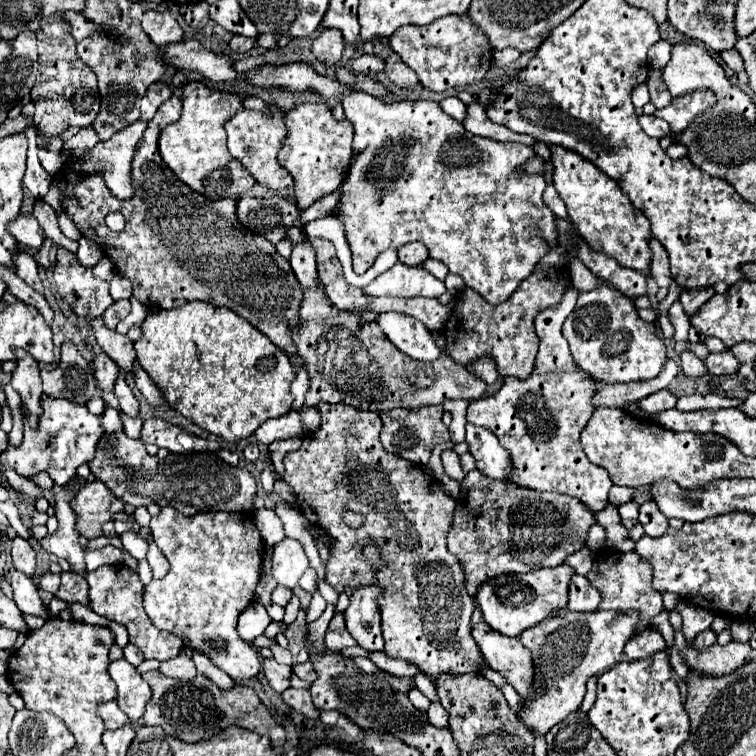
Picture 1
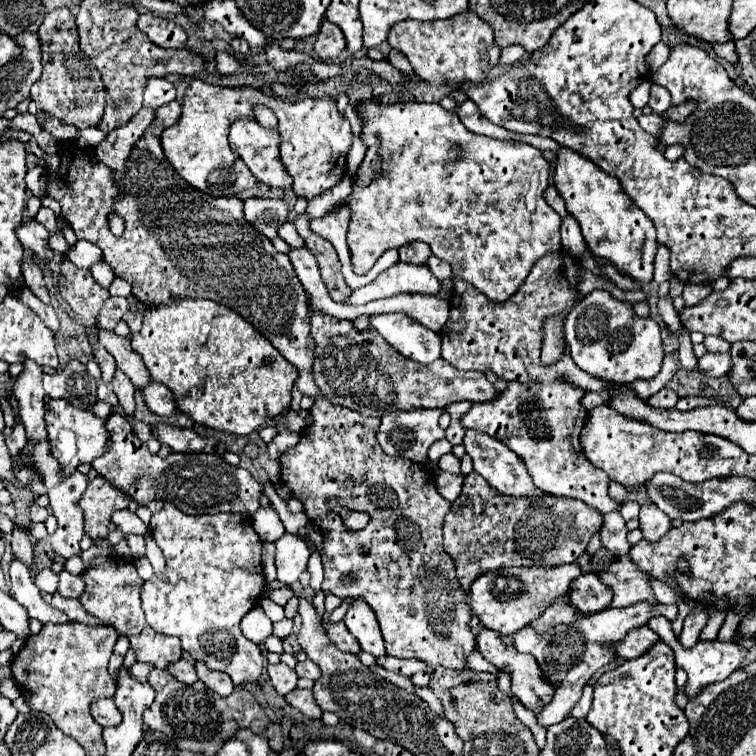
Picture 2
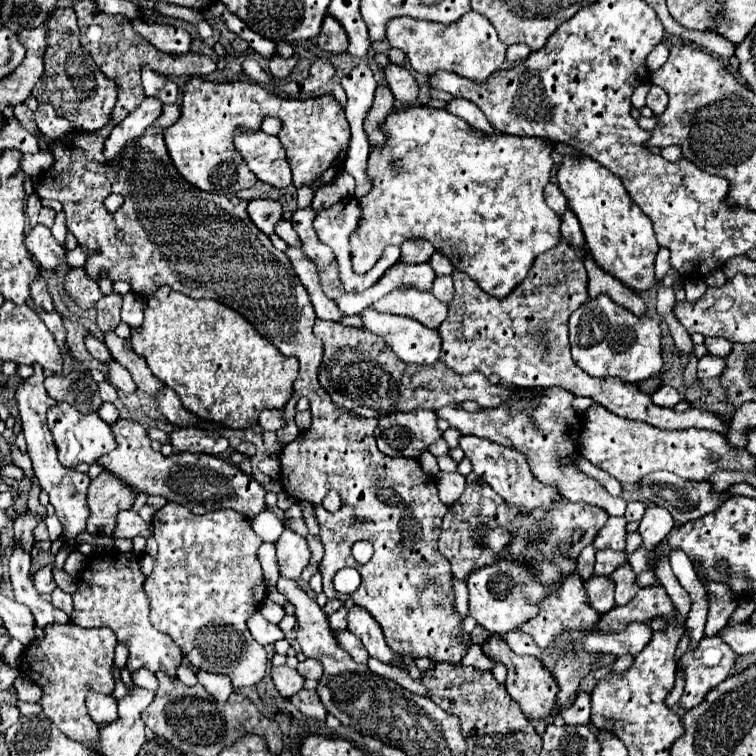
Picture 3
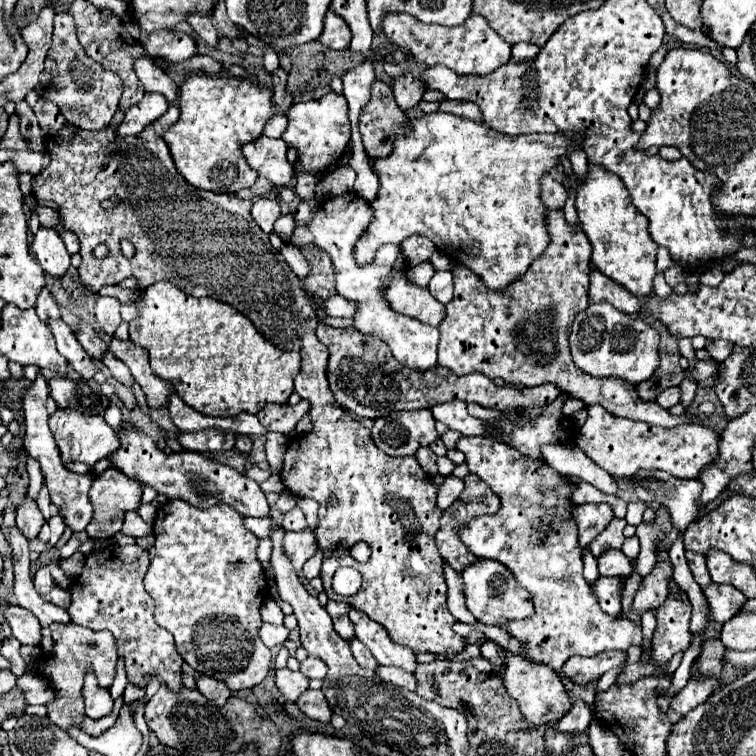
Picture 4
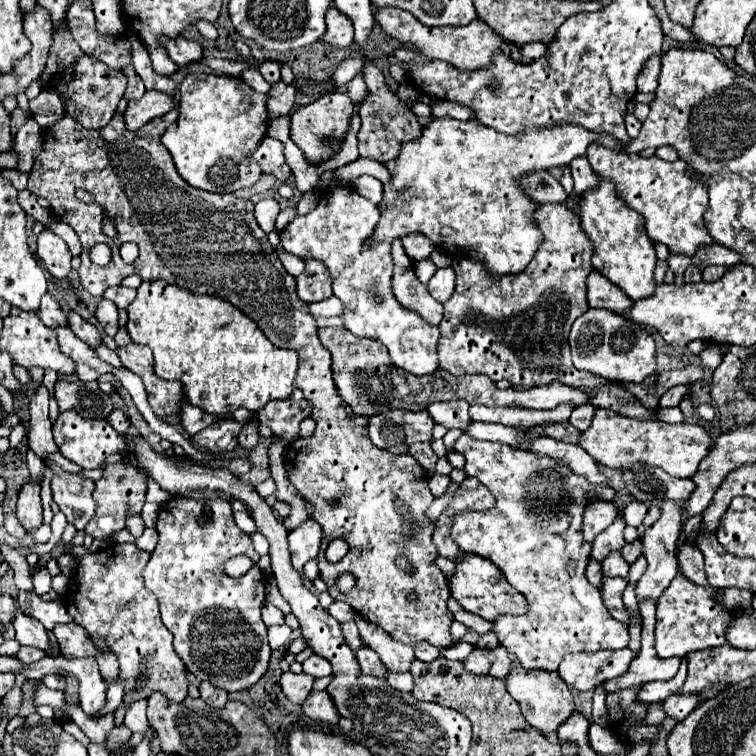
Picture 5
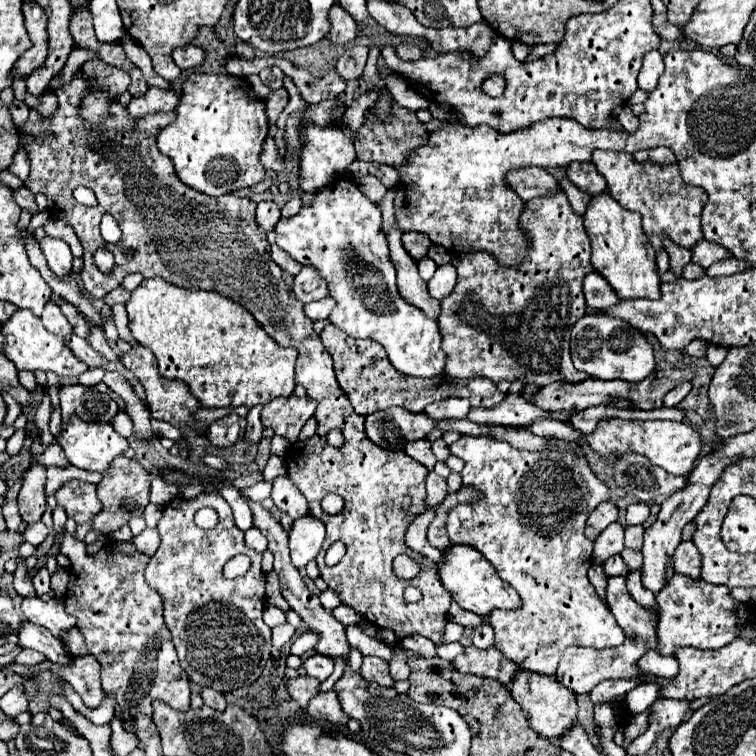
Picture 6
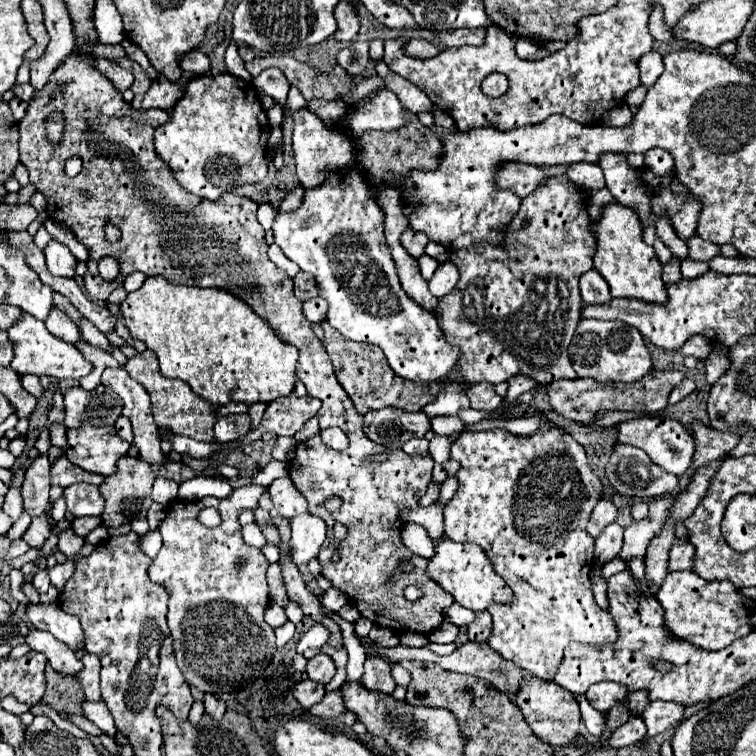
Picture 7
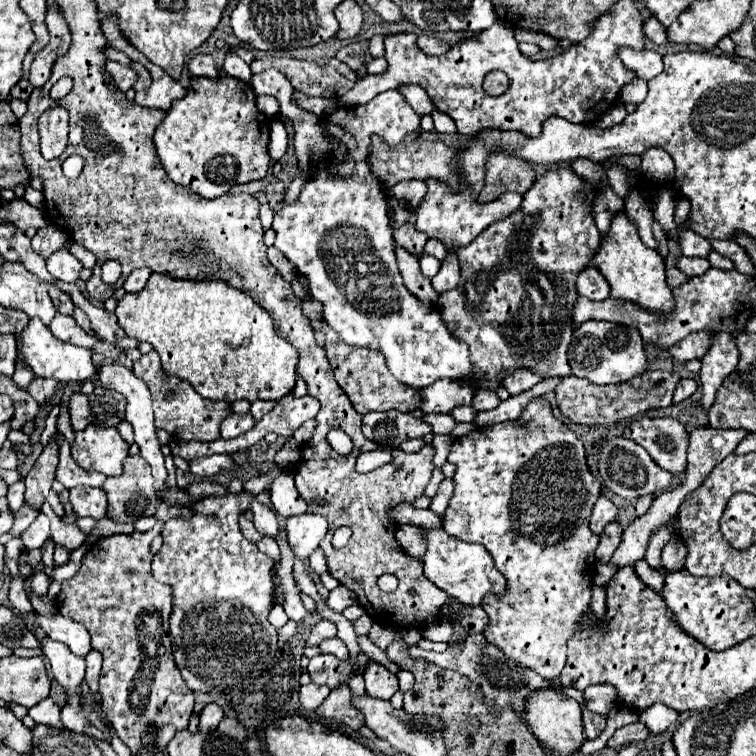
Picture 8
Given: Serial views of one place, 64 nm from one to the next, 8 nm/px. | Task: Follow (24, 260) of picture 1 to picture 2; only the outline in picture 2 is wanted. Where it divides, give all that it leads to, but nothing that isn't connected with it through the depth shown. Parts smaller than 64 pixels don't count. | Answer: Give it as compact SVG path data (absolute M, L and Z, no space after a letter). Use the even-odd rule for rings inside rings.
M24 262L24 280L26 280L26 286L44 302L44 304L50 304L50 296L48 296L48 290L44 286L44 276L42 276L42 270L38 264L34 262Z

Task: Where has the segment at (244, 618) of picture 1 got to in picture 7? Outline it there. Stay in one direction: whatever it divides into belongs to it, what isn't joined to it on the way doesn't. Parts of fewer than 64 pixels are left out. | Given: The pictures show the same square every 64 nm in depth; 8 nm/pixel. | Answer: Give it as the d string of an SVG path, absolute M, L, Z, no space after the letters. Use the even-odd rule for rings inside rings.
M286 622L284 626L276 628L276 646L282 648L294 636L294 630L296 630L296 626L292 622Z

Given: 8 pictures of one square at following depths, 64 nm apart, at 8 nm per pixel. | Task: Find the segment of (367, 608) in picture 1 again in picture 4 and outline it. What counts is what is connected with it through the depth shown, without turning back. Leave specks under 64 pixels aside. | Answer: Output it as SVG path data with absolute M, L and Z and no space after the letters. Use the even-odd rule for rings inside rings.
M350 610L348 616L356 626L356 638L370 648L370 652L374 654L378 664L396 666L406 672L416 670L414 652L410 652L410 648L394 644L390 640L388 632L384 632L384 628L380 628L380 624L376 624L374 620L368 620L368 616L364 616L362 612L356 612L356 610Z

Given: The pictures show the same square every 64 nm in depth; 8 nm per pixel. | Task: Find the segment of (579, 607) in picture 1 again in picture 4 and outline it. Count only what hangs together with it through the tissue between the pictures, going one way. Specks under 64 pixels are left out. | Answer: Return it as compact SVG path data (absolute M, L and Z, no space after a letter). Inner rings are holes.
M598 578L596 584L592 584L592 590L596 592L602 610L610 616L620 616L622 612L620 588L622 588L620 578Z

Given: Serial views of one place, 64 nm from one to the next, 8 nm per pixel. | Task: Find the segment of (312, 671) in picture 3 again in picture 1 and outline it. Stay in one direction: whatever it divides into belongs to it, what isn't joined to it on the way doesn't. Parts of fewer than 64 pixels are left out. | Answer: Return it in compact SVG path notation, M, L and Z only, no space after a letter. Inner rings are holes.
M310 660L304 662L304 664L294 664L294 674L298 678L302 678L302 680L308 680L308 682L314 682L318 678L318 674L316 674L316 670L314 670Z

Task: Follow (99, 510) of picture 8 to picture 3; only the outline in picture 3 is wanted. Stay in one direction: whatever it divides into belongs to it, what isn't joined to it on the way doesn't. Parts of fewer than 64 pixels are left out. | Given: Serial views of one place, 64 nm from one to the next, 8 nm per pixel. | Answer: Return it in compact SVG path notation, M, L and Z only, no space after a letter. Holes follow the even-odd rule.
M36 364L34 376L24 380L22 386L16 392L20 418L22 418L22 432L24 432L24 438L26 438L28 456L34 464L34 474L38 476L42 490L48 492L50 504L56 508L56 516L60 518L62 528L64 528L62 536L66 538L66 544L72 544L76 540L76 536L82 530L86 530L86 520L90 516L90 510L88 510L88 504L86 504L86 488L90 484L90 476L76 472L74 468L70 470L70 468L66 468L58 462L52 432L48 430L48 424L46 424L46 410L48 410L46 398L48 398L48 394L46 394L46 388L44 388L44 374L42 374L40 364Z

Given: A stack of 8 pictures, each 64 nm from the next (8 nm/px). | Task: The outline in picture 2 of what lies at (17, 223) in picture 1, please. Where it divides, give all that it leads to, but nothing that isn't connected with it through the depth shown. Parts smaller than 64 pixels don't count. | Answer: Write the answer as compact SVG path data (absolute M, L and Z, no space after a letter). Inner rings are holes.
M28 220L18 228L16 234L26 250L32 250L44 264L50 262L50 258L54 256L54 250L50 250L50 246L48 246L50 232L42 224L38 224L36 220Z

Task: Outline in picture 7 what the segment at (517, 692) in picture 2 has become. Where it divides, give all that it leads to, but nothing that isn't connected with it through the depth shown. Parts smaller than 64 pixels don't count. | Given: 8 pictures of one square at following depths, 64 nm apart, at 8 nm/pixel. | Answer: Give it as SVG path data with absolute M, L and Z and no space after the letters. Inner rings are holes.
M526 676L524 688L516 694L516 702L532 728L532 732L546 744L566 748L572 746L580 738L580 710L578 700L568 690L560 688L556 682L546 682L536 676Z

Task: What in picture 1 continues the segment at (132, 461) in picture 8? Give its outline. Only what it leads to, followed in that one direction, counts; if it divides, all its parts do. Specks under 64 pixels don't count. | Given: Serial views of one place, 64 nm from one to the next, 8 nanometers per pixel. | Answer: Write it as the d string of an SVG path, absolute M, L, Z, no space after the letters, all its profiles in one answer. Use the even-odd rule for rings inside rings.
M100 480L88 482L72 502L72 510L80 516L80 534L90 538L102 536L102 524L112 520L112 514L124 510L124 502L116 498Z

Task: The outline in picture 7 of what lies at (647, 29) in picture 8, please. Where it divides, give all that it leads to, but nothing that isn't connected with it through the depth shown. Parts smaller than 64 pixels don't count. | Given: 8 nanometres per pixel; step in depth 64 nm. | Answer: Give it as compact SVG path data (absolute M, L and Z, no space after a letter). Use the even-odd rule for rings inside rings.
M654 6L652 14L650 14L648 30L650 30L652 38L654 38L654 40L658 40L658 42L672 42L672 30L670 30L670 26L666 26L666 24L664 24L660 6Z

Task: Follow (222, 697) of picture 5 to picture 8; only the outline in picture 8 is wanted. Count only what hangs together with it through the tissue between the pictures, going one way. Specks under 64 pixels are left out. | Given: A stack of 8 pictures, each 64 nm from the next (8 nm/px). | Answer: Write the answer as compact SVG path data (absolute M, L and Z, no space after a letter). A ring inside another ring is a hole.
M208 704L208 706L200 712L199 731L203 734L213 732L217 728L218 724L220 724L222 718L224 718L222 708L220 708L218 704Z

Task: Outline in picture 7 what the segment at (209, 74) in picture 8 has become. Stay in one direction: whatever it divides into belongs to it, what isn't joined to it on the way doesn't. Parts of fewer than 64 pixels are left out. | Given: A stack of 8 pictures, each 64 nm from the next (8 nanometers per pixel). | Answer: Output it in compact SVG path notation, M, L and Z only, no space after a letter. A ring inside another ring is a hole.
M196 50L196 52L188 52L188 56L184 56L184 60L180 60L180 68L192 74L204 74L210 70L210 58Z

